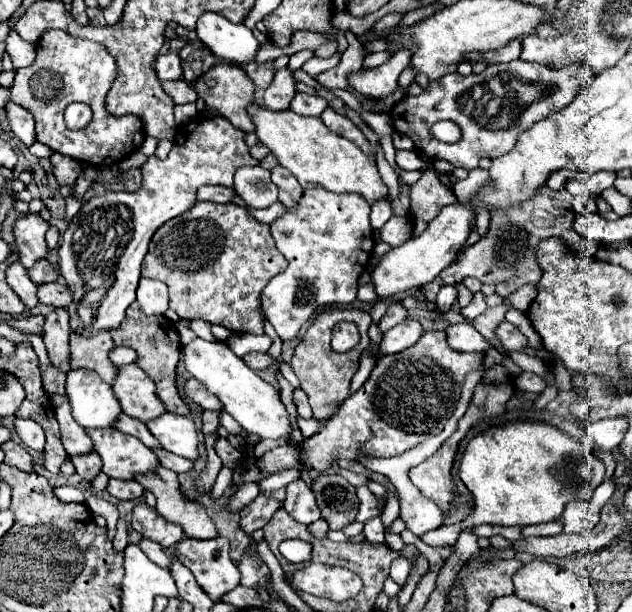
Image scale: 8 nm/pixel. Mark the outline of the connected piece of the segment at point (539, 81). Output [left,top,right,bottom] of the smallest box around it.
[389,60,595,170]

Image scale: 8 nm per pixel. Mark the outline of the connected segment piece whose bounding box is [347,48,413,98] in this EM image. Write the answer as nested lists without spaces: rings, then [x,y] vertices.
[[[401,48],[391,56],[387,64],[369,70],[357,70],[347,76],[347,82],[353,90],[361,94],[367,94],[371,98],[385,98],[397,88],[397,78],[411,64],[411,56],[411,50]]]

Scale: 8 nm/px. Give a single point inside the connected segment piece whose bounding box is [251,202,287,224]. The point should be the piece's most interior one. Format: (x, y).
(275, 210)

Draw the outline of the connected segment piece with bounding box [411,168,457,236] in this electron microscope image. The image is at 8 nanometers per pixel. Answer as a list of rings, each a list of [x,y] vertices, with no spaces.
[[[425,168],[423,176],[411,186],[411,218],[415,236],[427,228],[443,206],[453,202],[457,202],[453,190],[439,182],[435,168]]]

